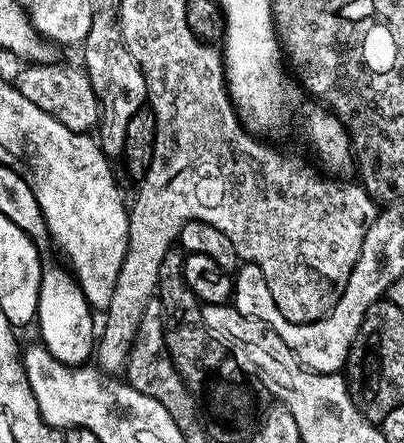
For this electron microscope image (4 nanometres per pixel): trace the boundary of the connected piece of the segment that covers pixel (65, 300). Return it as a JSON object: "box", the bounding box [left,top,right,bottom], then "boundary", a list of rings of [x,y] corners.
{"box":[36,267,95,366],"boundary":[[[46,267],[41,274],[39,302],[37,303],[36,327],[41,327],[40,343],[55,359],[64,364],[81,366],[95,352],[95,328],[93,332],[94,309],[89,307],[83,290],[76,284],[74,277],[64,267]]]}

